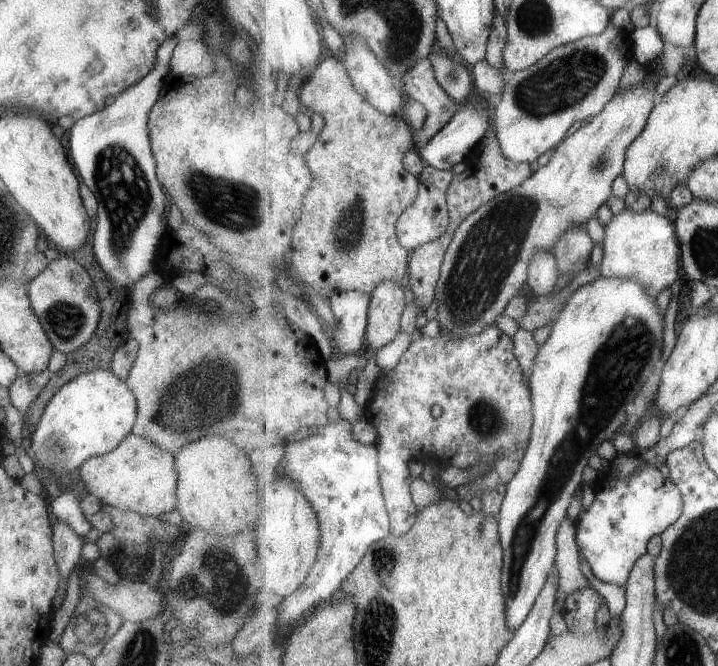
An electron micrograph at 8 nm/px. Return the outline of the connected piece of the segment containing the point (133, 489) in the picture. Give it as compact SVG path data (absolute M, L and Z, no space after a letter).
M132 433L109 453L85 460L76 474L87 494L99 498L103 505L152 517L176 508L178 472L174 455Z

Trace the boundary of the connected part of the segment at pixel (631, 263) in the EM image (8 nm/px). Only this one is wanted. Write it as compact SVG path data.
M650 207L645 212L626 210L614 217L607 226L605 259L602 276L608 278L634 278L648 286L650 294L656 298L664 289L671 286L682 275L683 252L677 227L668 217L660 216Z

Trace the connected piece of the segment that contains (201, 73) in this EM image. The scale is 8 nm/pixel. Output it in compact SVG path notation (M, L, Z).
M204 40L179 41L170 61L171 70L180 79L206 78L214 72L214 58Z

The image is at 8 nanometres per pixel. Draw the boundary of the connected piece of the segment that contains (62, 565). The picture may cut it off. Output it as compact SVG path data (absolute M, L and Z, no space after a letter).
M52 517L51 521L54 556L65 586L66 578L72 574L81 558L80 552L84 542L79 534L58 518Z

